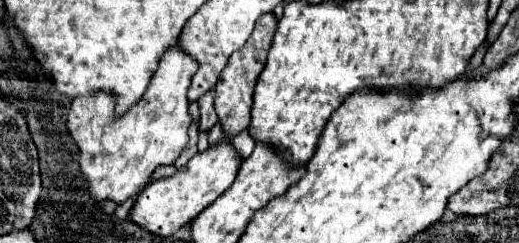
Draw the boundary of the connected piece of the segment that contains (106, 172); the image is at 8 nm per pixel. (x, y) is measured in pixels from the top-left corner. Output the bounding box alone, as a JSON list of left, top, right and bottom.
[68,42,198,204]

